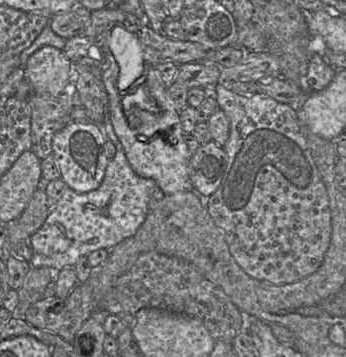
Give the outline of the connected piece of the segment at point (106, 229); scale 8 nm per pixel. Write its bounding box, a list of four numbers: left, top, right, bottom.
[29,72,157,272]

